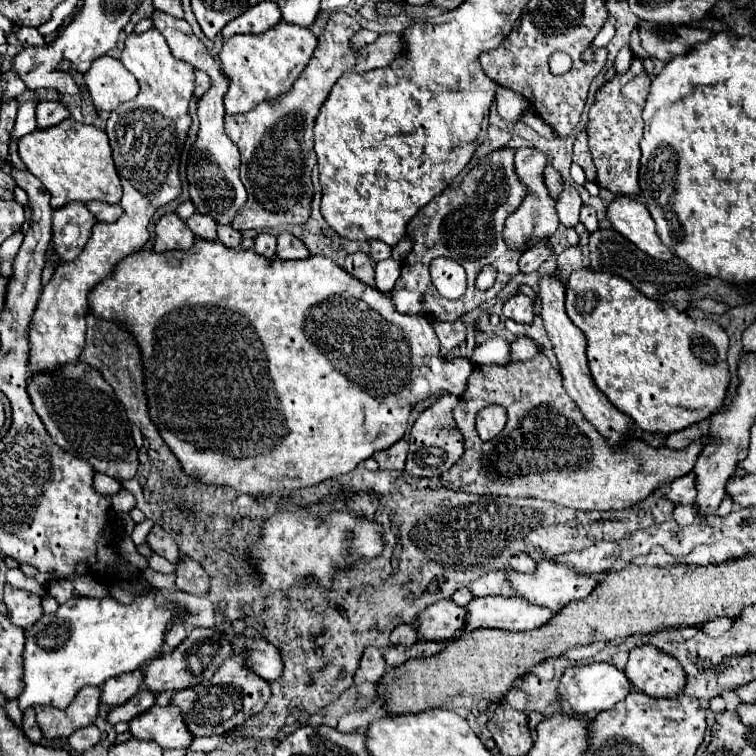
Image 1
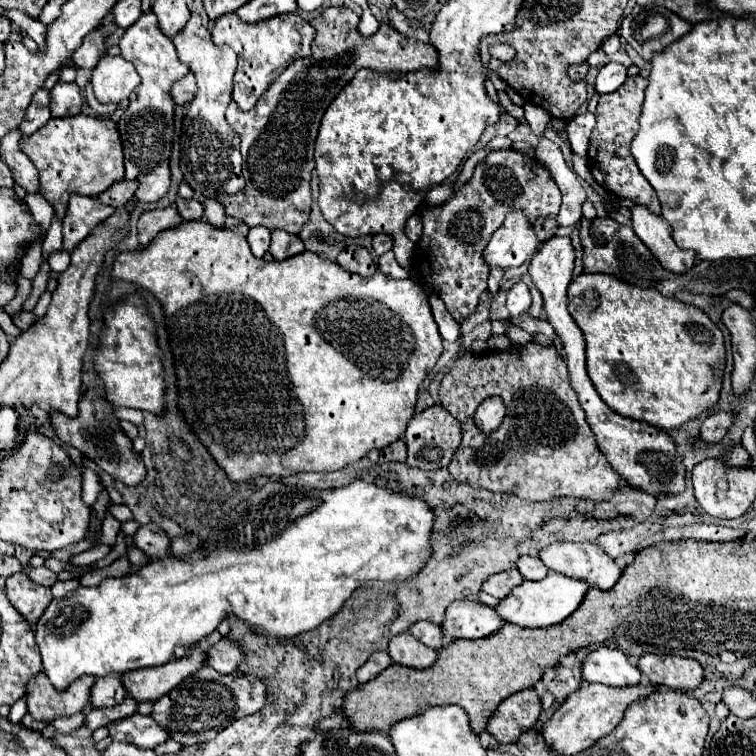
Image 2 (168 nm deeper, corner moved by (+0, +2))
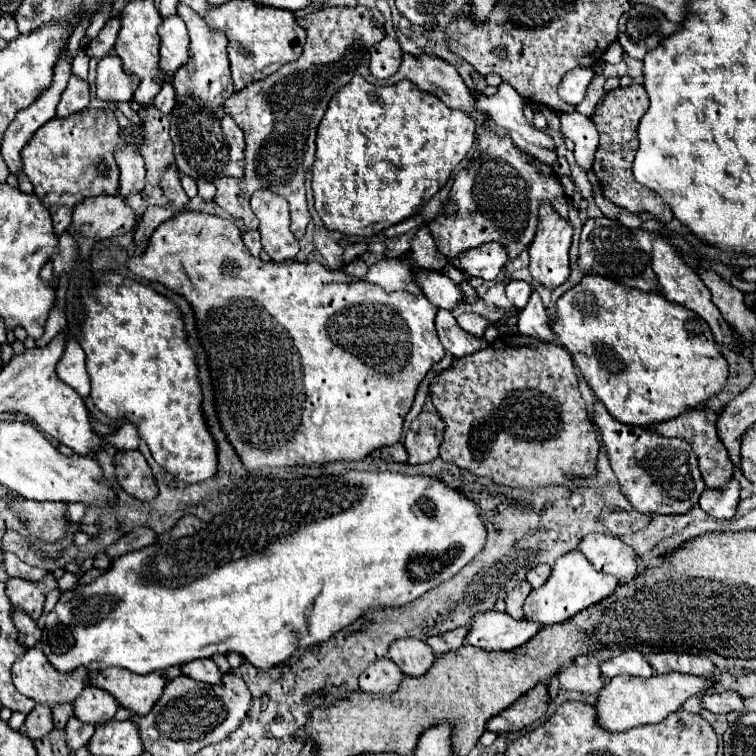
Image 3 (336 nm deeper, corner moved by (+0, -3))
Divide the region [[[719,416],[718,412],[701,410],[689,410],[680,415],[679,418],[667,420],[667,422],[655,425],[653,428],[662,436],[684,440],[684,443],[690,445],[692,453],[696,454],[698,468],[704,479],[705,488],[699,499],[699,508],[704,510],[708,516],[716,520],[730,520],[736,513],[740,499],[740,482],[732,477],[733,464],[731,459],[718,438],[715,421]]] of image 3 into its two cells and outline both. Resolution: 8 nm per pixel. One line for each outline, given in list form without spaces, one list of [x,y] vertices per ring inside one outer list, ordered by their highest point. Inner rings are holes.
[[[705,408],[701,410],[689,410],[680,415],[679,418],[667,420],[667,422],[660,423],[653,427],[655,431],[658,431],[662,436],[681,439],[684,440],[684,443],[690,445],[692,453],[696,454],[698,468],[704,479],[705,487],[712,489],[725,486],[725,483],[729,482],[734,466],[731,463],[728,450],[726,450],[726,447],[724,447],[724,444],[722,444],[722,441],[718,438],[715,429],[715,421],[718,416],[718,412],[707,411]]]
[[[731,477],[725,486],[705,487],[700,495],[699,508],[716,520],[730,520],[736,513],[740,499],[740,482]]]

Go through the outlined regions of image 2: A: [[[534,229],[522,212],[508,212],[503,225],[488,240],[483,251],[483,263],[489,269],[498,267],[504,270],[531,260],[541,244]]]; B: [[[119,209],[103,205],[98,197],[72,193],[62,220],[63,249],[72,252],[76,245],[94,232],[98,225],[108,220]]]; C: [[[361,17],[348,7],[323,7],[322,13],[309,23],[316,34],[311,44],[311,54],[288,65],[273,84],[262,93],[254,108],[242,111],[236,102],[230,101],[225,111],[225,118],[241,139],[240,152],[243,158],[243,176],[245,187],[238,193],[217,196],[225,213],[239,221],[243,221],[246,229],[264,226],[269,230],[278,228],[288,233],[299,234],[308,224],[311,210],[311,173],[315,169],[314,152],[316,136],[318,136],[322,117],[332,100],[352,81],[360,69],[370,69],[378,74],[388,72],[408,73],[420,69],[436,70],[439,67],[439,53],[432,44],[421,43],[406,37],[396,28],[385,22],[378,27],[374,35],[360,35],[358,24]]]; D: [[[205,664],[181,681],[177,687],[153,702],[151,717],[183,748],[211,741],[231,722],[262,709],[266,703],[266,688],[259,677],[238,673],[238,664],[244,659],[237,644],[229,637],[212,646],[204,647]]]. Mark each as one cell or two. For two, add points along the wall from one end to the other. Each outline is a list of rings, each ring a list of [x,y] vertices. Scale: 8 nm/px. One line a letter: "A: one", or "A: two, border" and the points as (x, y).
A: one
B: one
C: one
D: two, border (205, 664), (222, 674), (237, 673)

